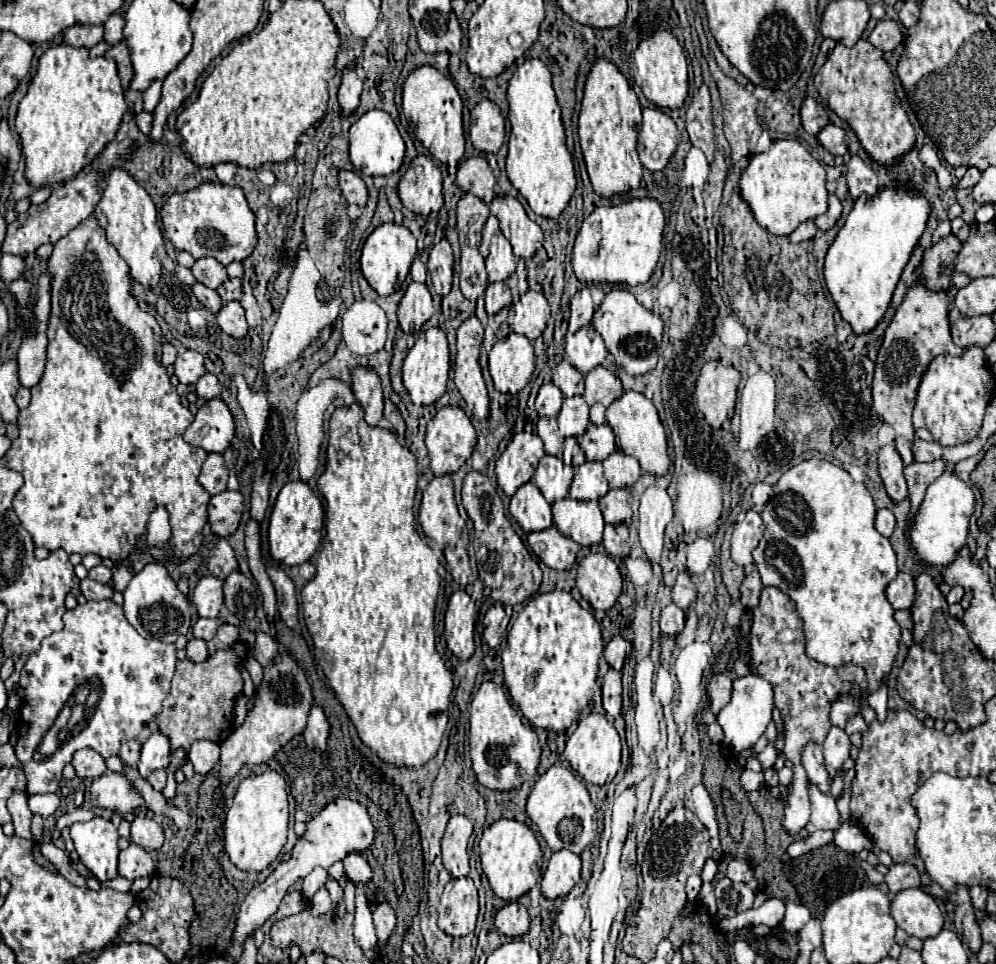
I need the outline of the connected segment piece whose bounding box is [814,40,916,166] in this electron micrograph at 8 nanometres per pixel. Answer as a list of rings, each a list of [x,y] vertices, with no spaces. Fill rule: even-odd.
[[[858,40],[854,48],[846,48],[840,42],[818,70],[814,86],[822,100],[856,132],[862,148],[880,166],[896,166],[914,146],[914,128],[900,106],[894,92],[894,76],[884,60],[884,52],[874,48],[868,40]]]

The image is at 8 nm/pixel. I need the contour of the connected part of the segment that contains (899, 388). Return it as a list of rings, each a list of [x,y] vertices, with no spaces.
[[[916,282],[906,290],[904,302],[896,310],[890,326],[886,328],[882,348],[876,358],[876,374],[872,382],[872,398],[878,416],[896,430],[896,450],[900,452],[904,464],[914,462],[912,458],[912,442],[914,442],[914,426],[912,426],[912,410],[916,402],[916,390],[920,380],[932,362],[932,358],[940,354],[962,356],[964,350],[952,342],[950,324],[948,324],[948,308],[950,300],[944,290],[934,292],[928,290],[922,282]]]

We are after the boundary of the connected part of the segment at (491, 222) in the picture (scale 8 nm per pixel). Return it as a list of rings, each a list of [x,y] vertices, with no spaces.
[[[494,216],[488,218],[484,228],[484,238],[480,252],[486,258],[486,270],[488,270],[488,282],[496,280],[508,280],[510,274],[516,268],[516,256],[512,254],[510,242],[504,238],[498,220]]]

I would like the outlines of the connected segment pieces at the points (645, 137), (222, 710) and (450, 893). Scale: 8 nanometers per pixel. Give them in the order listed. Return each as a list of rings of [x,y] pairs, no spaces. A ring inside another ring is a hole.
[[[658,108],[642,110],[644,122],[638,134],[638,156],[646,170],[664,170],[678,146],[678,130],[674,120]]]
[[[236,642],[230,650],[218,650],[208,660],[196,664],[192,660],[180,660],[172,678],[172,690],[164,700],[162,712],[156,718],[160,732],[170,736],[172,750],[184,746],[190,750],[194,740],[222,742],[234,728],[234,698],[242,692],[240,664],[246,660],[246,646]]]
[[[470,878],[450,880],[438,906],[438,926],[452,938],[474,930],[478,916],[478,890]]]

